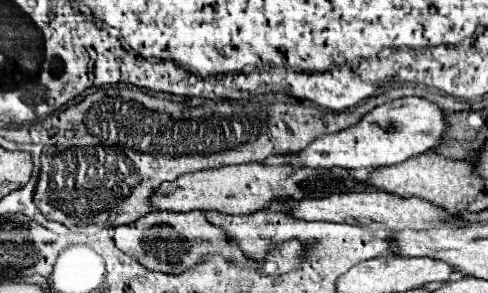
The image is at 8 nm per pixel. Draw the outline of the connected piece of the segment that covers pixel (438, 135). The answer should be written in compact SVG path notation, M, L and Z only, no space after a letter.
M403 97L375 107L367 113L353 129L319 137L307 149L297 153L303 165L309 167L345 167L345 169L367 169L403 163L411 157L433 151L447 129L443 109L423 97Z

